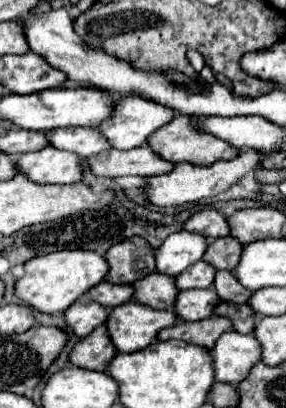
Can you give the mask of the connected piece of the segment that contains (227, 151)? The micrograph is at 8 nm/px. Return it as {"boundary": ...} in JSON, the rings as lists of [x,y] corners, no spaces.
{"boundary":[[[177,114],[169,124],[165,124],[165,128],[159,128],[157,132],[153,132],[153,136],[149,136],[149,146],[159,152],[161,158],[169,160],[169,162],[191,162],[197,166],[209,166],[217,160],[233,160],[239,154],[239,148],[231,148],[231,144],[225,144],[225,140],[217,140],[217,136],[209,134],[209,132],[201,132],[195,128],[193,124],[195,116],[185,116],[185,114]]]}

